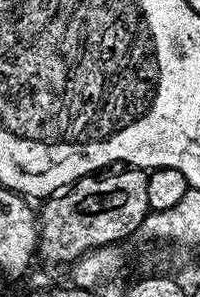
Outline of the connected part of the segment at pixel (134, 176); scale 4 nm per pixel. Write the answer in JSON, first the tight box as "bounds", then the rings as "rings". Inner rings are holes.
{"bounds":[36,167,151,267],"rings":[[[122,167],[105,175],[82,177],[65,191],[45,198],[41,205],[36,213],[37,256],[43,257],[50,265],[63,267],[73,265],[93,249],[125,242],[125,237],[141,230],[147,213],[151,212],[148,179],[146,173],[137,167]],[[106,175],[107,177],[102,177]]]}

